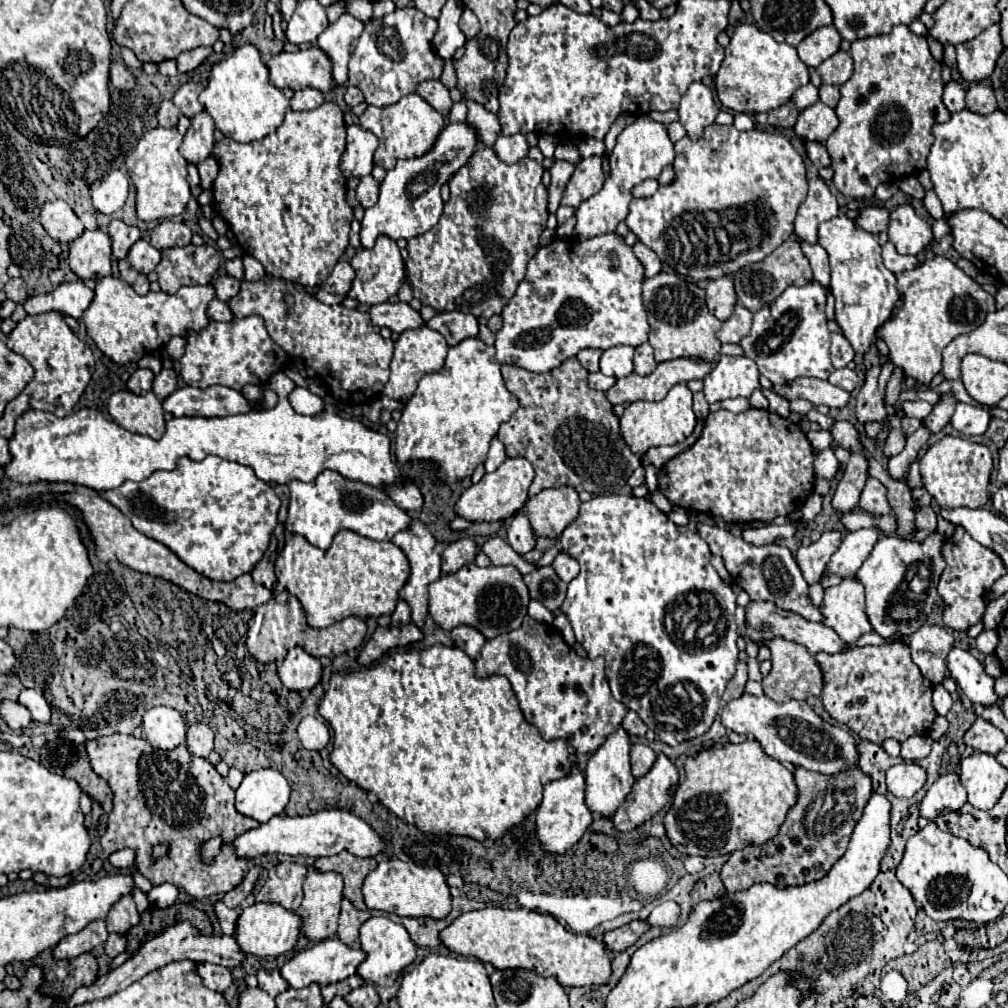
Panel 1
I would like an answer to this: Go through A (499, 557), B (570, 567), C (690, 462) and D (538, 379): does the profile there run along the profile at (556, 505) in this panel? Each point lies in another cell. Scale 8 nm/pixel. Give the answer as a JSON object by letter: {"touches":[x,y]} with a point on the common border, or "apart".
{"A":"apart","B":"apart","C":"apart","D":{"touches":[555,487]}}

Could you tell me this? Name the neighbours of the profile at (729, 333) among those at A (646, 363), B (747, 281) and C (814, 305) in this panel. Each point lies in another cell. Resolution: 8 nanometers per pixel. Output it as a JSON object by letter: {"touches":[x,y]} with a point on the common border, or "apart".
{"A":"apart","B":{"touches":[745,308]},"C":{"touches":[749,331]}}

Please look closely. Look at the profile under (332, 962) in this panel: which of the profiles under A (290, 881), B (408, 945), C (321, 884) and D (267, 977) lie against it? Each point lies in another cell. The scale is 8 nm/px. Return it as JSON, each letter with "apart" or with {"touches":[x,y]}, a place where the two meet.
{"A":"apart","B":{"touches":[363,959]},"C":{"touches":[324,939]},"D":{"touches":[284,978]}}

